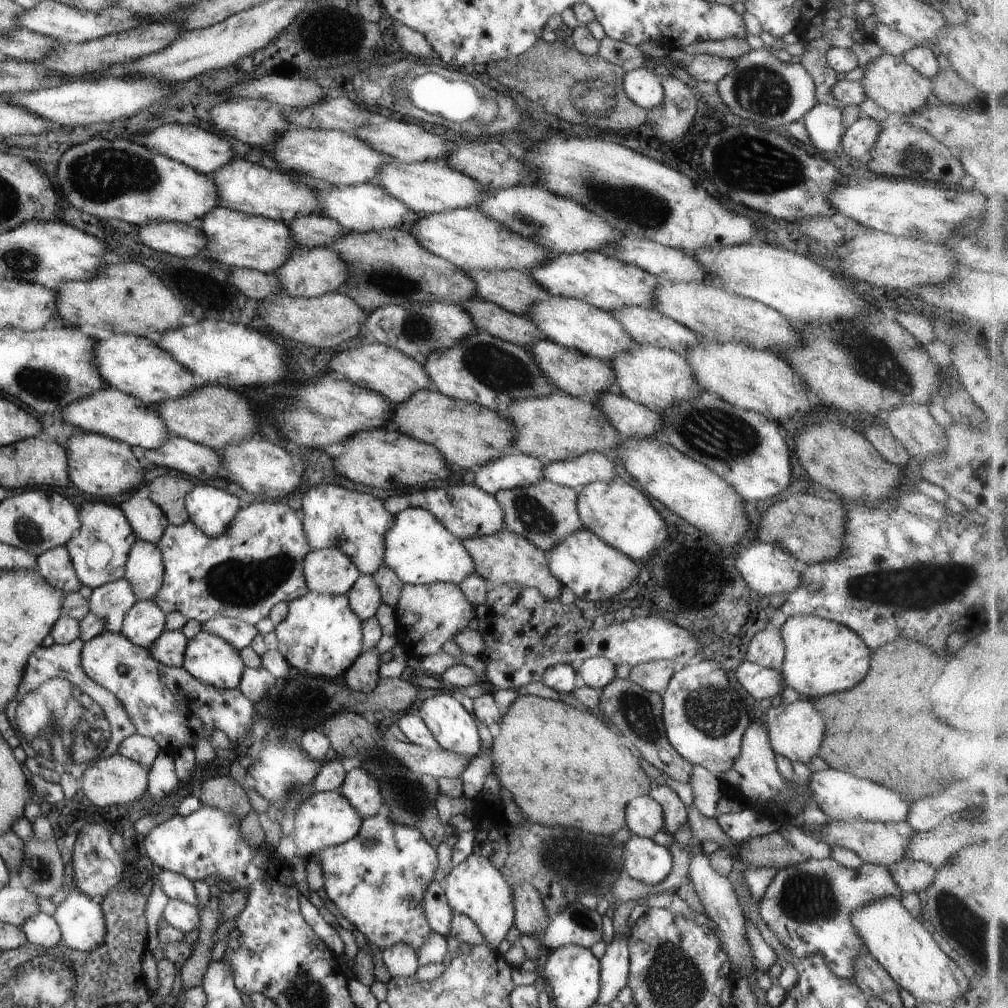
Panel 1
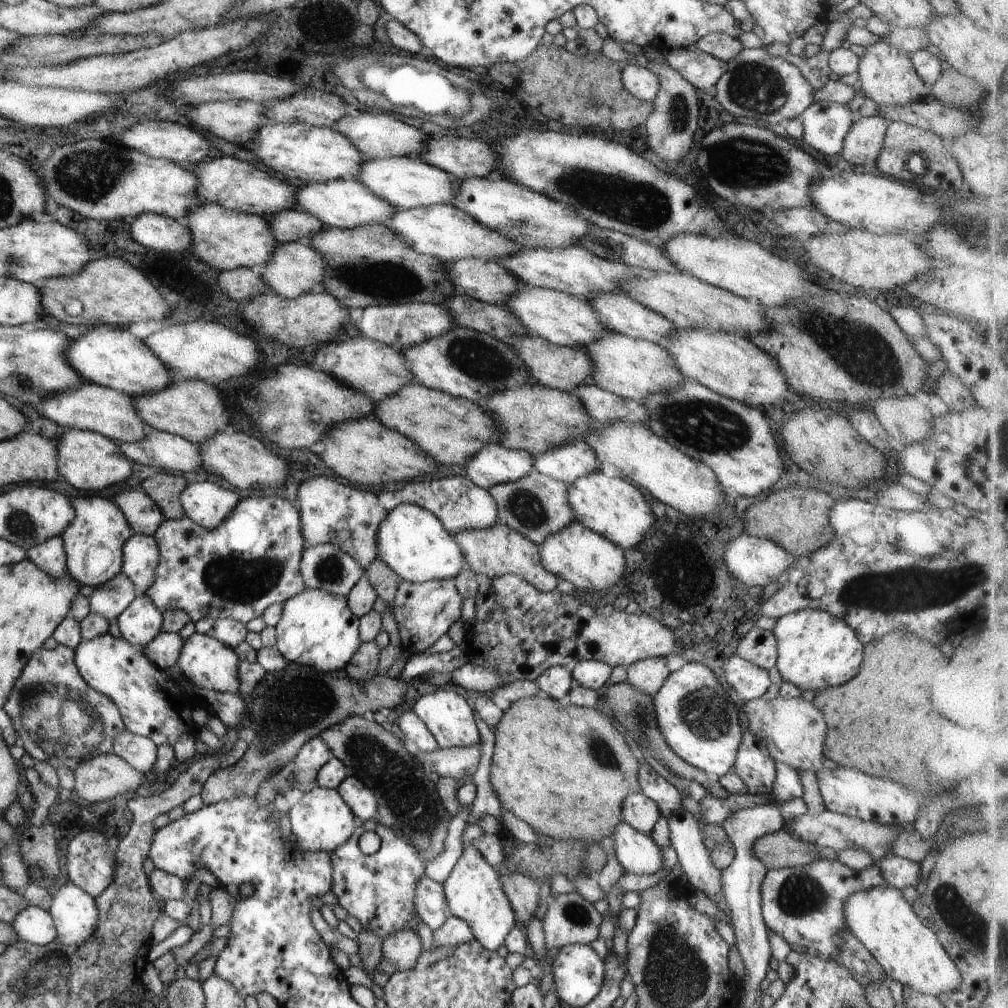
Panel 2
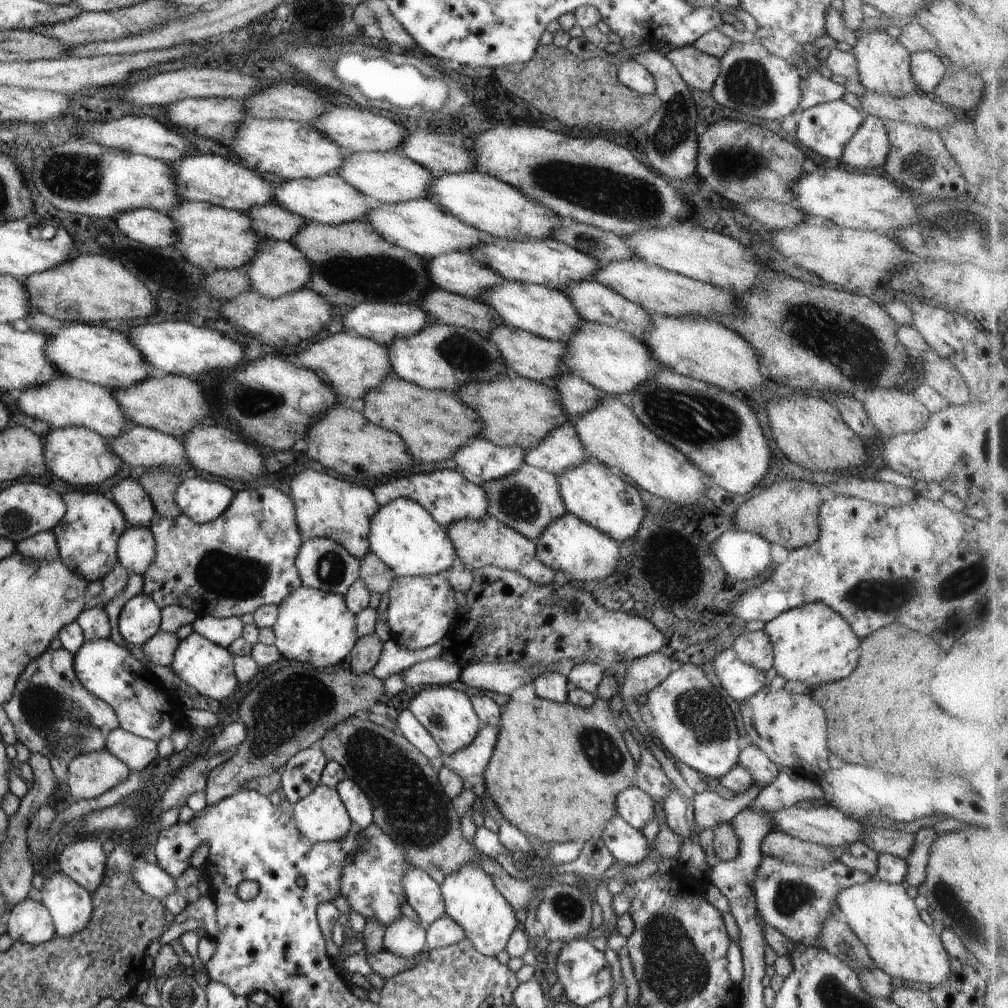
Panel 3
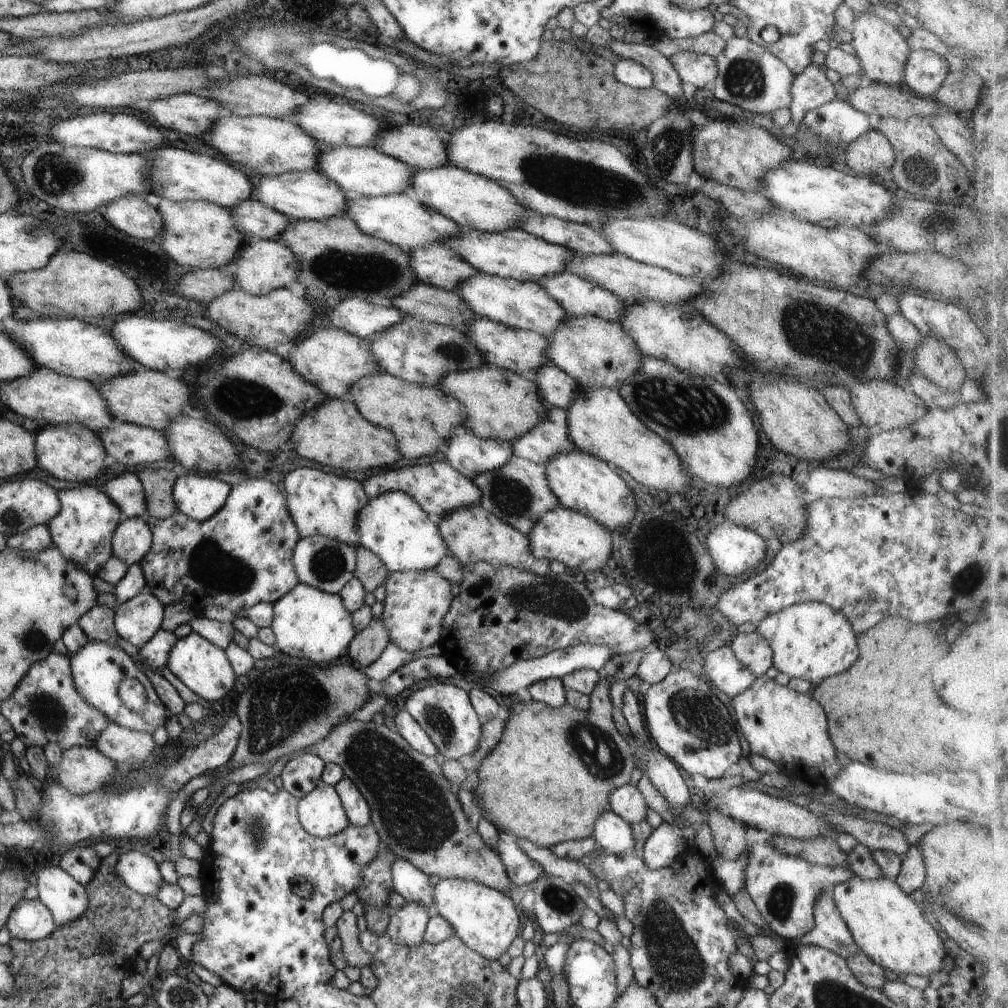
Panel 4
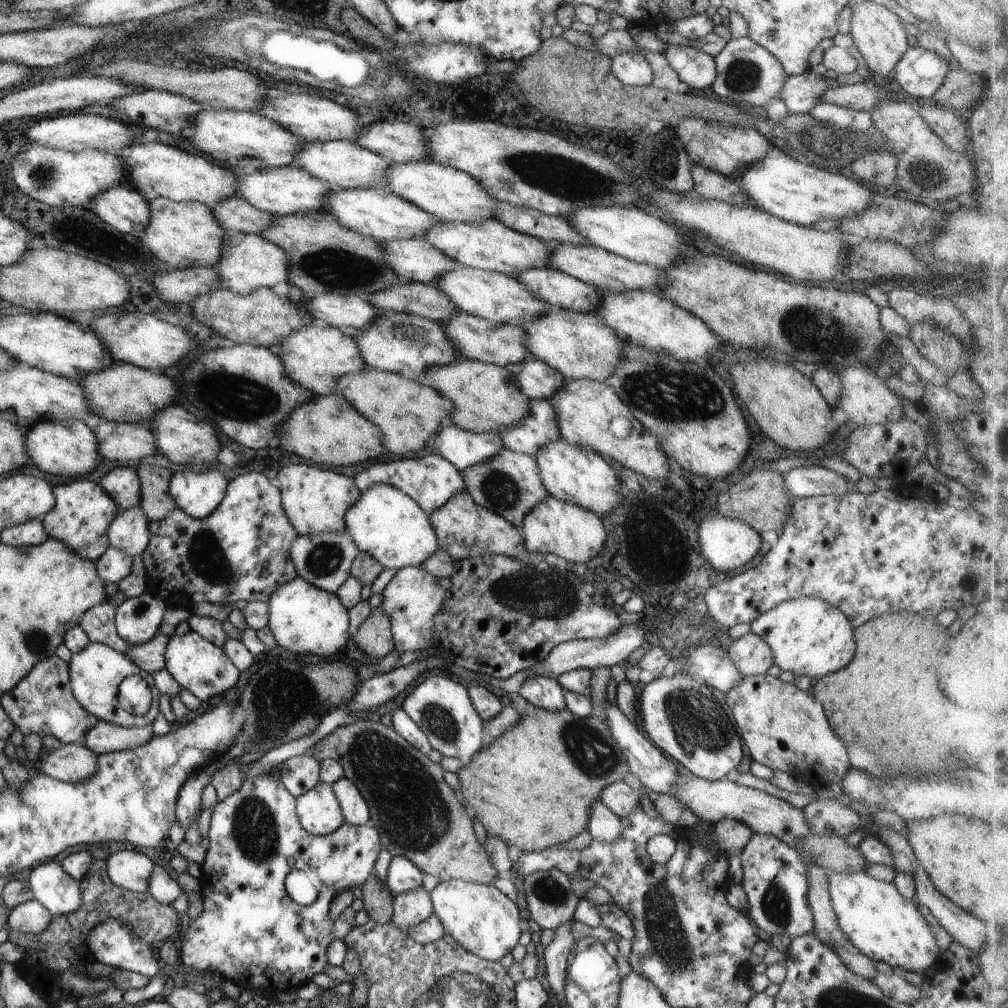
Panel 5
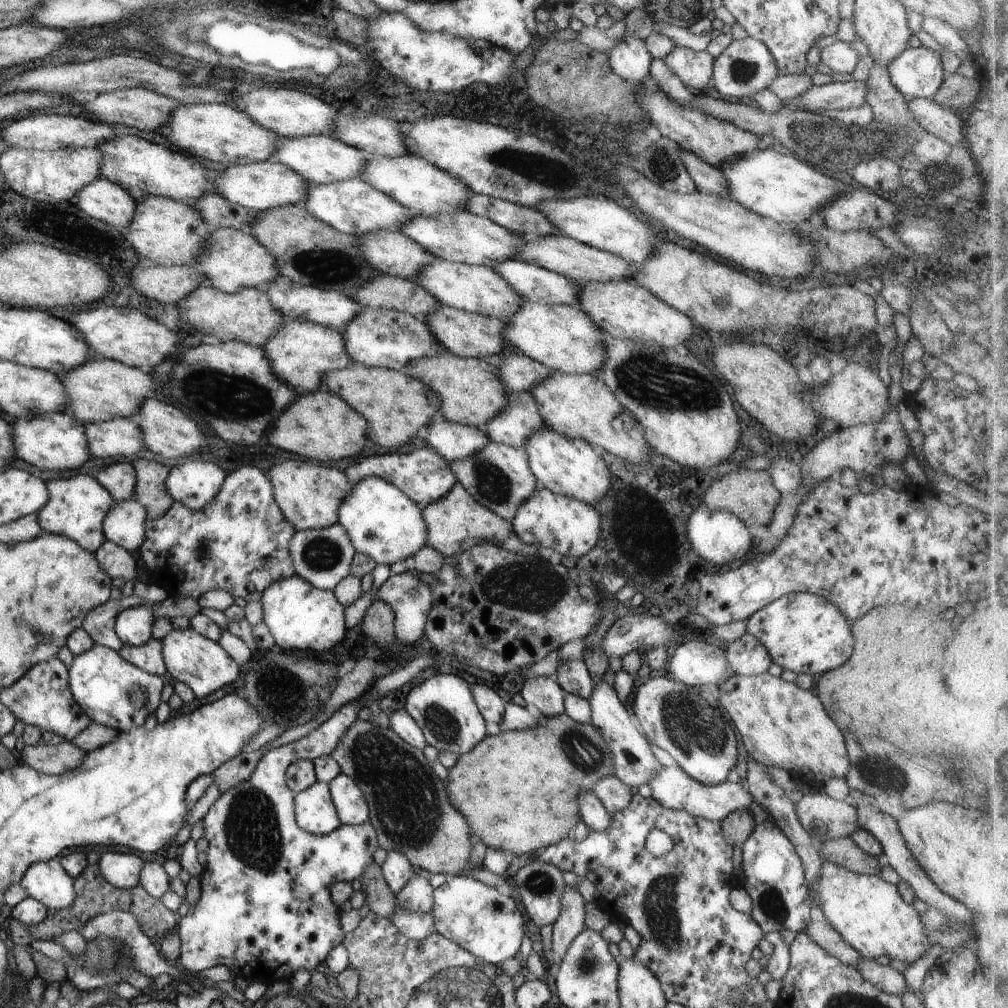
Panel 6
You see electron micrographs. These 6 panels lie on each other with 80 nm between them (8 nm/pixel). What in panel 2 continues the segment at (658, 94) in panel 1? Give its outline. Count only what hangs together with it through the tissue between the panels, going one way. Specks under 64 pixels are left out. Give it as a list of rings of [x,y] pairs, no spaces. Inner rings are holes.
[[[635,63],[624,65],[621,68],[621,80],[624,89],[634,98],[642,102],[654,103],[659,90],[659,82],[656,74],[650,72],[650,69],[637,66]]]

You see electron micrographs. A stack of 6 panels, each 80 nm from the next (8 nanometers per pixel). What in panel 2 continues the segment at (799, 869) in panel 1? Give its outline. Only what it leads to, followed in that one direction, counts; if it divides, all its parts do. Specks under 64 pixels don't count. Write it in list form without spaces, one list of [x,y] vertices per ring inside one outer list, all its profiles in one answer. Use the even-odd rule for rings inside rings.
[[[814,860],[806,866],[767,868],[762,882],[762,917],[766,927],[782,937],[791,948],[812,956],[836,959],[840,930],[847,928],[844,918],[846,898],[858,890],[885,886],[878,863],[854,871],[835,860]]]

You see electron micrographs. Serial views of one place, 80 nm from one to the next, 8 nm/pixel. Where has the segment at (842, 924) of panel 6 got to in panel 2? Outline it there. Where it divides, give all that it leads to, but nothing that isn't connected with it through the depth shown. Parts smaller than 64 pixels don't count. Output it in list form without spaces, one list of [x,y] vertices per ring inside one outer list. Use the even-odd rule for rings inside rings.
[[[889,885],[858,890],[846,898],[844,918],[847,928],[866,946],[886,975],[910,986],[912,992],[938,997],[960,986],[960,972],[940,944],[938,931],[922,924],[923,919],[916,915],[902,890]]]

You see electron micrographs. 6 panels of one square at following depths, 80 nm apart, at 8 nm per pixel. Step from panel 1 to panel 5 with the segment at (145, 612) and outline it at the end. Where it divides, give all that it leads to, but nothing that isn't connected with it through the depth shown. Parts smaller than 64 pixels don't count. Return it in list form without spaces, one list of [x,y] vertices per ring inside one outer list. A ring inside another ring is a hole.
[[[148,591],[124,599],[115,610],[117,633],[131,645],[148,643],[160,632],[167,607],[161,597],[155,597]]]

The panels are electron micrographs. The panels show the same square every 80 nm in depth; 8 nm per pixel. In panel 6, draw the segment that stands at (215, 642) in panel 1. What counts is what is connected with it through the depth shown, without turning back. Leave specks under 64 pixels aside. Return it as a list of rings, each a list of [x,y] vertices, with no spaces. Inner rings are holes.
[[[172,629],[162,641],[162,654],[167,672],[175,681],[184,683],[197,698],[206,698],[224,688],[242,674],[239,664],[228,656],[221,644],[199,635],[194,629]]]

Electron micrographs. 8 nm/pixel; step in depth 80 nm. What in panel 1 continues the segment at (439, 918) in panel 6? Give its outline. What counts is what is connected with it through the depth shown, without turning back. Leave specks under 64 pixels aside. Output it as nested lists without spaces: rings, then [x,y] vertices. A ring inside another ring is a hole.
[[[467,854],[463,862],[454,864],[454,868],[443,882],[446,902],[453,913],[465,915],[476,924],[484,934],[486,944],[496,951],[515,920],[514,898],[512,888],[494,864],[478,854]]]

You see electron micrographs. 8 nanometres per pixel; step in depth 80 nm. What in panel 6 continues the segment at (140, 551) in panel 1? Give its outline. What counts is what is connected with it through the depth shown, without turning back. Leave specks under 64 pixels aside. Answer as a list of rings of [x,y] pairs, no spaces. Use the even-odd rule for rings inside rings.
[[[134,498],[113,505],[103,522],[104,536],[127,551],[136,552],[144,542],[147,515]]]

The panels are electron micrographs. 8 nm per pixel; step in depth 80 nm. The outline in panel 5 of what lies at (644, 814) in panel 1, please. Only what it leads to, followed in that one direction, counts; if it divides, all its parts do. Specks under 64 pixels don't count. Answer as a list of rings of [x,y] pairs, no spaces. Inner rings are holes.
[[[618,781],[604,788],[600,801],[614,814],[624,818],[630,816],[635,811],[635,808],[640,805],[640,795],[624,781]]]

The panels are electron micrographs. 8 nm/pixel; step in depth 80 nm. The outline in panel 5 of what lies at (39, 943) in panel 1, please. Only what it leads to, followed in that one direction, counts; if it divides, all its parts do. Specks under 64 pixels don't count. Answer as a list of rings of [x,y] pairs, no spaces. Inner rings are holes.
[[[32,899],[11,908],[6,928],[37,935],[44,932],[52,922],[53,914],[36,899]]]

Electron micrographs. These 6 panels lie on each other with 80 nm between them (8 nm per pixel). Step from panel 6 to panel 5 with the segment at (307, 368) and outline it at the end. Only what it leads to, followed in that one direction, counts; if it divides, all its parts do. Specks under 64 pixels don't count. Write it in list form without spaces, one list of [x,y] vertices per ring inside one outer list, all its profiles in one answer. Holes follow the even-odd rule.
[[[305,321],[299,330],[293,330],[280,344],[279,357],[286,374],[304,388],[318,396],[334,394],[338,379],[342,375],[359,373],[367,367],[359,353],[357,340],[350,334],[344,334],[339,328],[319,322]]]

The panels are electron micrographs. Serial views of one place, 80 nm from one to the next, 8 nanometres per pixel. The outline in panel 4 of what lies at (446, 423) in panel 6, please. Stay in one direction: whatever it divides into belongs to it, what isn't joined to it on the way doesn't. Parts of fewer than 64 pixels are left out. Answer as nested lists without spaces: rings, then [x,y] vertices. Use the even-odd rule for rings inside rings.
[[[457,426],[452,431],[451,437],[444,443],[443,450],[446,462],[470,480],[479,474],[500,470],[514,455],[513,444],[510,441],[483,439],[463,426]]]

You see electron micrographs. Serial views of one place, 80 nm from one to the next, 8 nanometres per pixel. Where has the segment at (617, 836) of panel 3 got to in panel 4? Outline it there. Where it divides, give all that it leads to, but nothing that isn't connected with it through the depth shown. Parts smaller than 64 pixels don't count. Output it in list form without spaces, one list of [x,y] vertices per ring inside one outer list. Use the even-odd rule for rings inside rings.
[[[610,810],[596,821],[593,838],[610,855],[625,855],[635,850],[635,836],[631,824]]]

